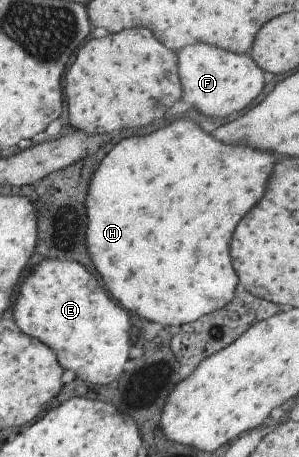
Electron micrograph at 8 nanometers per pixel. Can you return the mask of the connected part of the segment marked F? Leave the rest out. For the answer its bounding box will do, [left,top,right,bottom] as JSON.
[176,45,264,119]

